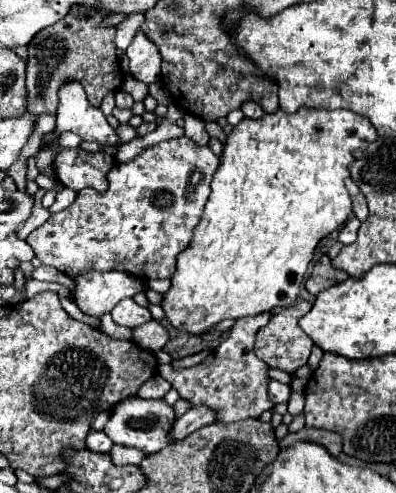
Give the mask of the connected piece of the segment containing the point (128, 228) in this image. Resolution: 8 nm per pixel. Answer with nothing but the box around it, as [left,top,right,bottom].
[27,137,219,279]

